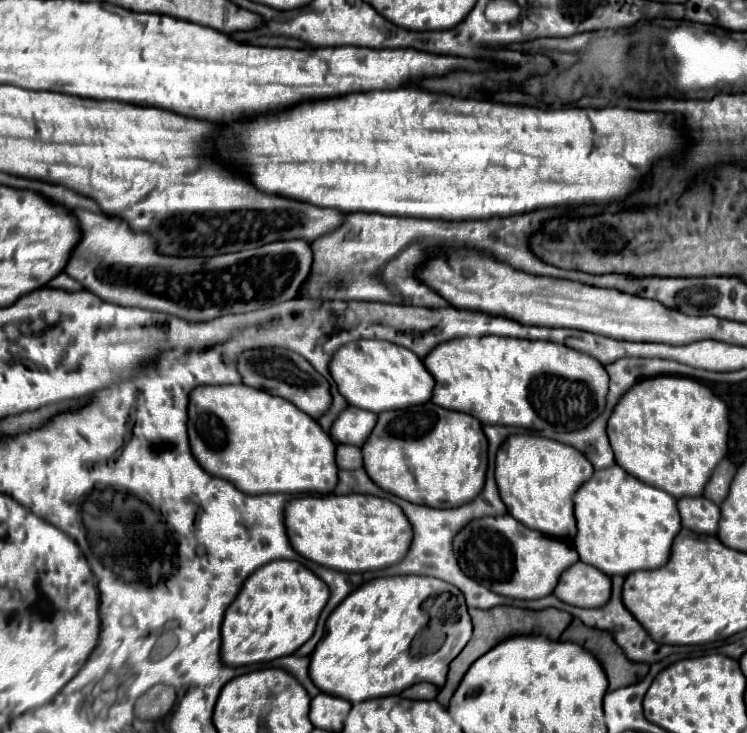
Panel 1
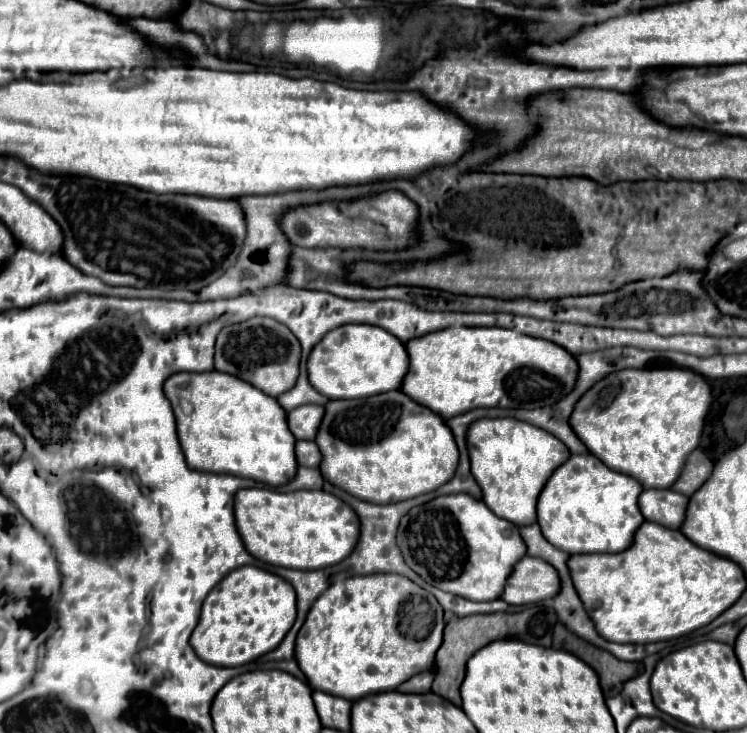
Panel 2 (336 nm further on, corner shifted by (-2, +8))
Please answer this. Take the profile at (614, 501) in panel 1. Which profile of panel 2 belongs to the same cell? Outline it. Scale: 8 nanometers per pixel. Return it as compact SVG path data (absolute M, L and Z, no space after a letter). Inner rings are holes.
M591 453L571 455L539 493L537 523L543 537L569 555L623 551L631 545L635 527L645 521L637 507L641 491L643 487L635 479L605 467Z

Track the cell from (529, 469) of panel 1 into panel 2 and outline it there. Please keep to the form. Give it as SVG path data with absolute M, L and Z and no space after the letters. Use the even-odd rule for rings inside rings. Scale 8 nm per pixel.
M513 417L473 421L467 429L467 451L471 473L483 491L483 501L497 517L509 519L517 527L535 523L539 491L551 473L571 455L551 433Z

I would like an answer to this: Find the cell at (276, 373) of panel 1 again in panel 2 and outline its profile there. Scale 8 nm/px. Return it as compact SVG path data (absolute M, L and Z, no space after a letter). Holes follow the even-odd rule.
M251 317L243 323L223 327L215 345L215 369L235 375L271 397L279 397L297 381L299 355L299 341L283 323L269 317Z

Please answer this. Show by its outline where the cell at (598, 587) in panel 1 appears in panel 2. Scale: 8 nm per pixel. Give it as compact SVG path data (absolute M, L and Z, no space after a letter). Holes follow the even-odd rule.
M525 555L515 563L507 585L501 593L501 599L509 605L525 605L533 601L541 601L559 593L559 577L557 571L535 557Z

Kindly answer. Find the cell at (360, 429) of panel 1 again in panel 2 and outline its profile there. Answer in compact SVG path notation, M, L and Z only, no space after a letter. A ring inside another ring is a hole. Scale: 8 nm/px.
M301 405L287 413L287 425L295 439L311 439L315 437L315 427L319 427L319 419L323 419L321 405Z

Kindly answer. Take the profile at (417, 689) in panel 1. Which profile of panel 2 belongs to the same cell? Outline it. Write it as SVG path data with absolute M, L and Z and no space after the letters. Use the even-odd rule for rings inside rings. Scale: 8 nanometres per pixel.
M423 671L423 673L411 677L407 683L403 683L399 687L399 691L403 691L403 693L427 693L427 691L431 691L431 683L433 683L433 673Z

